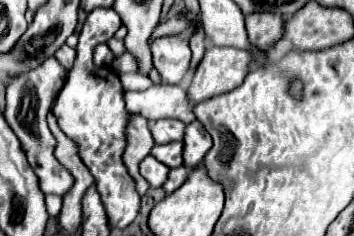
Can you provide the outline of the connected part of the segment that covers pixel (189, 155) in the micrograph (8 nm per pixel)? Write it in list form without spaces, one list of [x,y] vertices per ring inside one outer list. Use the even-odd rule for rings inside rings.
[[[200,121],[188,123],[184,131],[184,165],[188,169],[200,165],[204,159],[204,153],[208,153],[210,147],[212,147],[212,139],[208,137]]]

